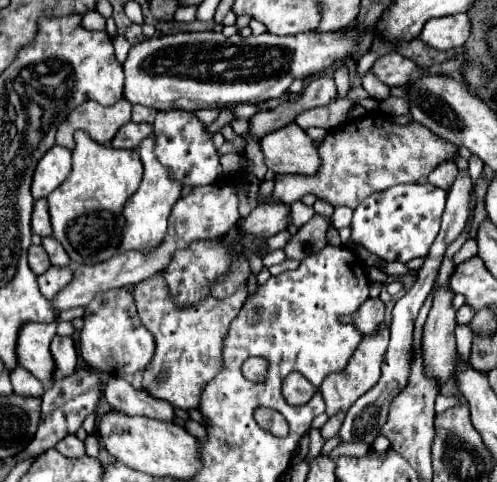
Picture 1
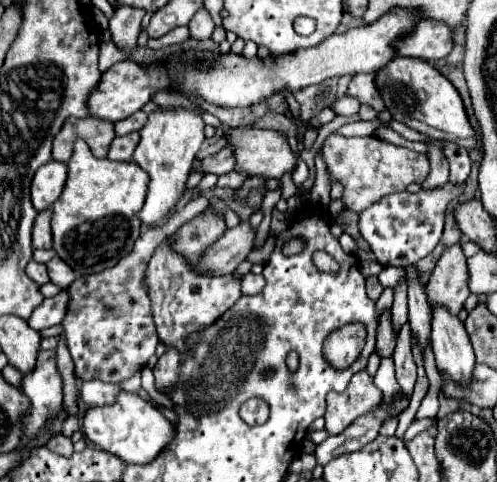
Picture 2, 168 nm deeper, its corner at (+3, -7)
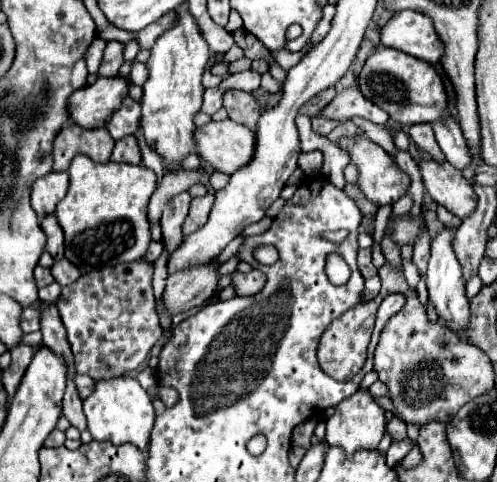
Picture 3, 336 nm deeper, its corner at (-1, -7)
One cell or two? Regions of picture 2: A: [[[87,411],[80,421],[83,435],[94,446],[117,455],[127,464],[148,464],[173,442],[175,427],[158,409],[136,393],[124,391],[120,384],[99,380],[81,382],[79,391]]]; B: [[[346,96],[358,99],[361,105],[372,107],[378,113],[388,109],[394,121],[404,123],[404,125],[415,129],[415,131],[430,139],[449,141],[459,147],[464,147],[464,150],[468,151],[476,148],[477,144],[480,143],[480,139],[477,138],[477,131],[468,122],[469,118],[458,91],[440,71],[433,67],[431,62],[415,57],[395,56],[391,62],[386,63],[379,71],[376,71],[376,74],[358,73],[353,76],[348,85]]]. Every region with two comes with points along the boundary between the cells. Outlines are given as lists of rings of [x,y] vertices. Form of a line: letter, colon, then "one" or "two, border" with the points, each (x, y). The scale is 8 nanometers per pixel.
A: two, border (123, 390), (115, 396), (113, 402), (87, 408)
B: two, border (375, 74), (375, 88), (383, 100), (385, 108)

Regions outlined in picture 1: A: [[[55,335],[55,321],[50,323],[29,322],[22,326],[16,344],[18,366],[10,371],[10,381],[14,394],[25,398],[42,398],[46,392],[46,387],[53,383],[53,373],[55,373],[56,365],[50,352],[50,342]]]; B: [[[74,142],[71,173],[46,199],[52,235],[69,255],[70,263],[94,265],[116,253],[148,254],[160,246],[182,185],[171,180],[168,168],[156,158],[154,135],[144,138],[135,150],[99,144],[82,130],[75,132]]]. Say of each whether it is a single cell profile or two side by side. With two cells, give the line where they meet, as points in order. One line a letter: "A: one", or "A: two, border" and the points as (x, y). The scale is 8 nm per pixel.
A: two, border (18, 365), (30, 371), (46, 386)
B: two, border (138, 149), (143, 174), (138, 187), (122, 206), (121, 215), (124, 222), (116, 252)

